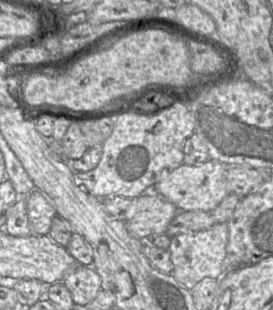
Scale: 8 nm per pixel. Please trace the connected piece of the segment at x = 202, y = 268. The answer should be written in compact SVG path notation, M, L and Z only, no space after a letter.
M215 223L207 230L182 233L171 237L168 248L174 266L171 275L190 292L206 278L220 279L226 272L227 242L228 227L226 223Z

